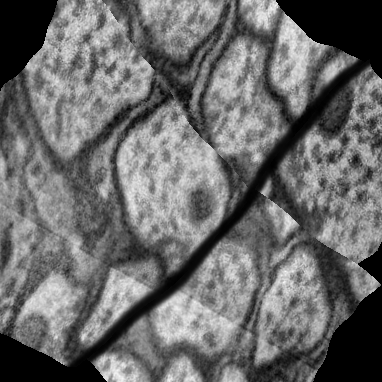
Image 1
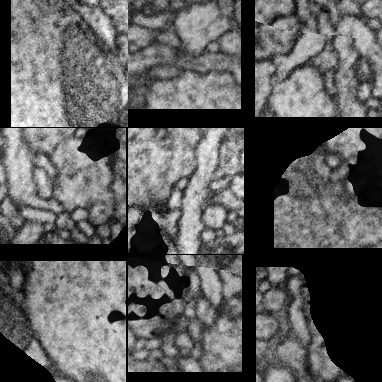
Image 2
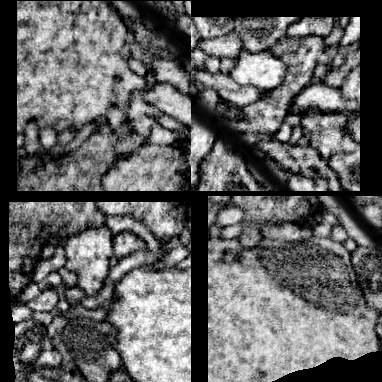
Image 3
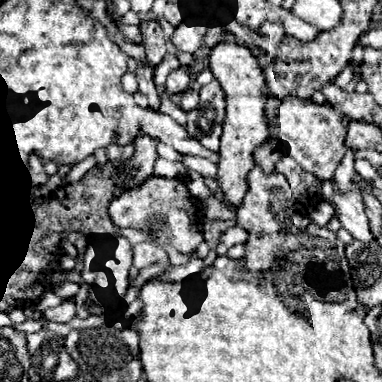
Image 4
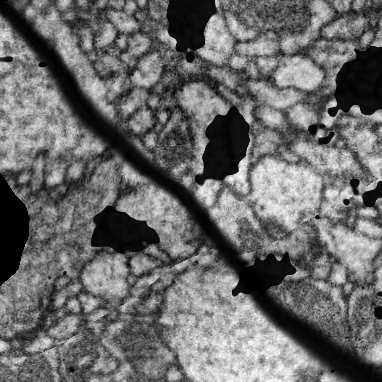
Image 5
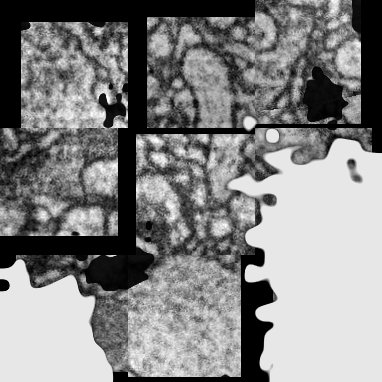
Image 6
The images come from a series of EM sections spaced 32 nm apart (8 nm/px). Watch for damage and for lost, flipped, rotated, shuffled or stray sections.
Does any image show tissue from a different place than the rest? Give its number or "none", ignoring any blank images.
1

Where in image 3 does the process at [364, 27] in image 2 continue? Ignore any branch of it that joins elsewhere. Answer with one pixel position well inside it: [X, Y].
[260, 69]

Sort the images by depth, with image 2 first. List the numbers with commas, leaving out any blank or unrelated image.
2, 5, 3, 4, 6

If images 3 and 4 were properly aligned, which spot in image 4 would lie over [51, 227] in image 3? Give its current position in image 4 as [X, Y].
[69, 237]

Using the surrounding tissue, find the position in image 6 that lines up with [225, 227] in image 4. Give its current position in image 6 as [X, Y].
[216, 218]

